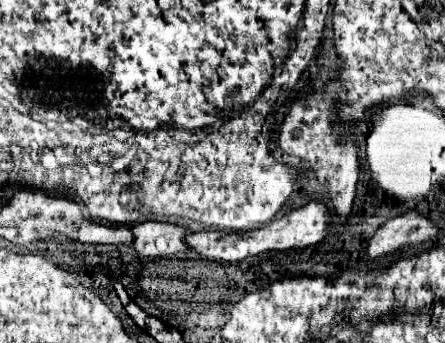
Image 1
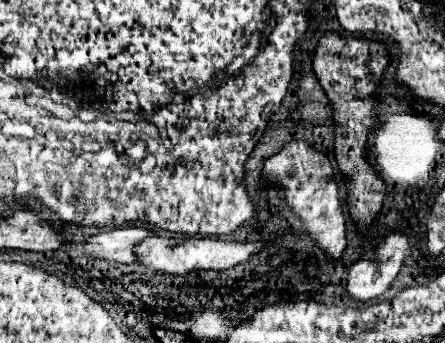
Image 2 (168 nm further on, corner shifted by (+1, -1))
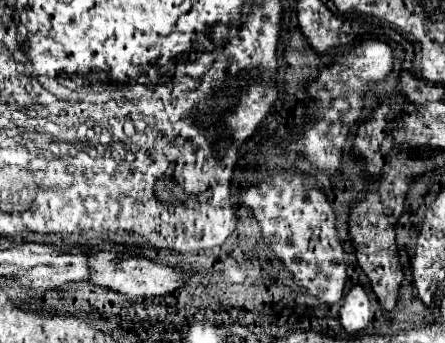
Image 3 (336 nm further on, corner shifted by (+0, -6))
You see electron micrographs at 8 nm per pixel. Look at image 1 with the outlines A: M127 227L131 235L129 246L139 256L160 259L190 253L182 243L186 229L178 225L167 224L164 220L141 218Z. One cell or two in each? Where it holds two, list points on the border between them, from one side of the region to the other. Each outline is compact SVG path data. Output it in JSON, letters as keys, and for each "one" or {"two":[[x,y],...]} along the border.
{"A":"one"}

